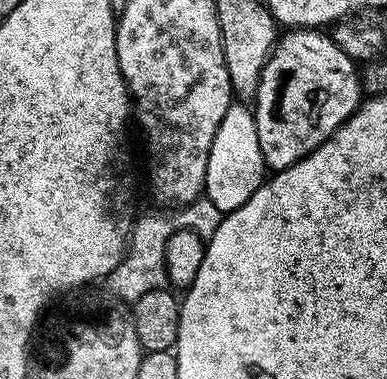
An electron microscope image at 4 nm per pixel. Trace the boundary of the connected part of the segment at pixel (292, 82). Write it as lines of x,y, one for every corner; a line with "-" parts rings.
293,28
284,31
279,39
275,41
275,48
271,51
271,57
265,62
265,66
261,70
261,74
259,75
259,88
253,97
253,111
255,113
255,121
257,122
257,142
261,142
261,154
268,169
272,173
283,172
301,158
308,156
313,150
317,150
317,146
321,146
321,142
328,140
358,110
364,96
361,72
357,67
356,61
351,60
349,54
345,54
345,50
341,50
341,46
334,44
326,31
318,28

